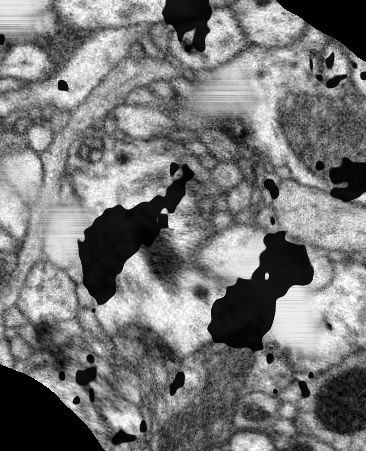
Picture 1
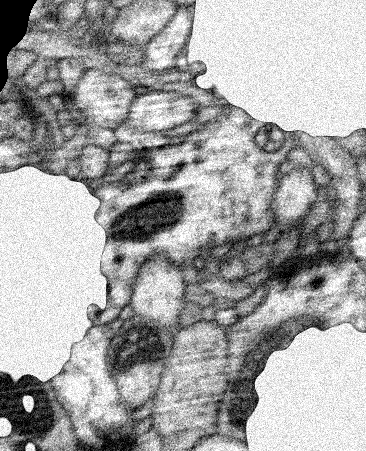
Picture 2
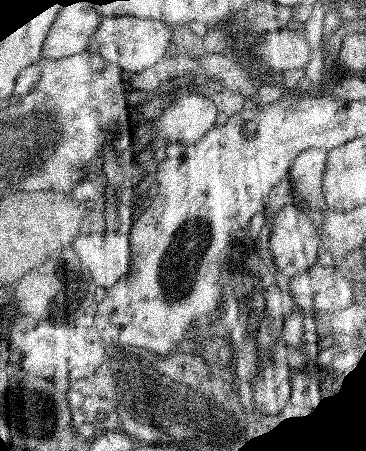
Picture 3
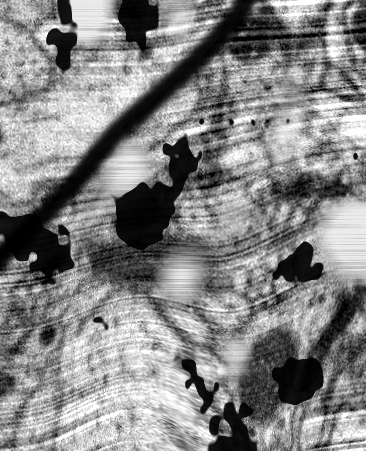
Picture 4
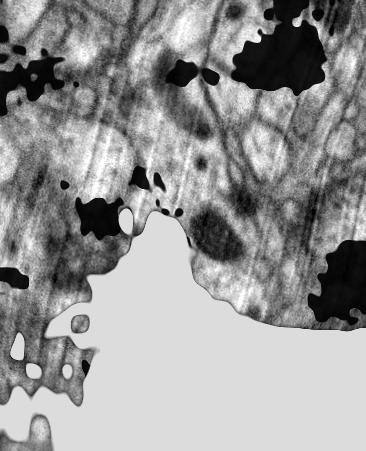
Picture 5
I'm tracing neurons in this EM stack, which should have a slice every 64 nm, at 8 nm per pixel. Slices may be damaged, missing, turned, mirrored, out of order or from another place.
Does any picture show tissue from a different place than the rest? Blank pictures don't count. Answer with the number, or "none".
4

